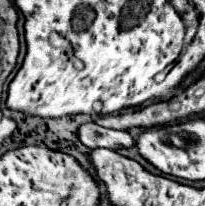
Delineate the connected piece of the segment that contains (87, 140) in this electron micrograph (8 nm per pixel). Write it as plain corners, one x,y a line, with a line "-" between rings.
95,122
81,124
77,130
77,136
79,136
81,144
85,144
91,150
95,150
95,148
117,150
117,148
131,148
133,146
133,138
129,136
129,132
109,130
109,128
95,124

